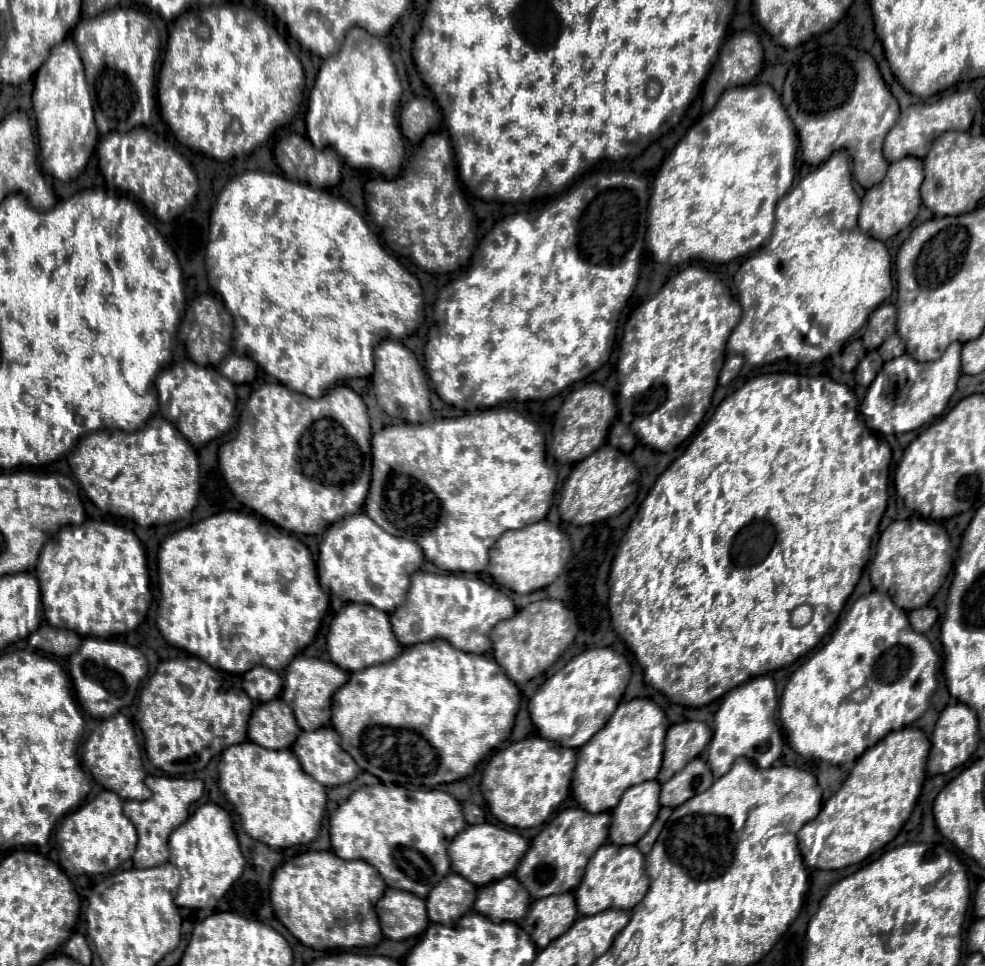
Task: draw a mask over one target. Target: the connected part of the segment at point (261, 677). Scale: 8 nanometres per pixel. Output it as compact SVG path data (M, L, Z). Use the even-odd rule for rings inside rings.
M254 667L242 675L242 685L254 703L272 701L282 693L282 677L268 667Z

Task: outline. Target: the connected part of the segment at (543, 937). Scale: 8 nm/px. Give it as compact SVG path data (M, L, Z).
M572 893L550 895L536 899L522 921L522 929L532 937L532 941L544 949L550 941L566 933L578 917L576 899Z

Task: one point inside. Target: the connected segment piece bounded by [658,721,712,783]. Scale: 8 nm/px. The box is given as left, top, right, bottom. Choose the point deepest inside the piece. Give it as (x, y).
(684, 741)

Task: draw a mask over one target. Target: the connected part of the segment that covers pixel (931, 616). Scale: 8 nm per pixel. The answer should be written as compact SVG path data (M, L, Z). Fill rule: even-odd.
M920 607L920 609L914 609L908 613L908 619L912 623L912 627L918 631L918 633L926 633L938 619L938 611L934 607Z

